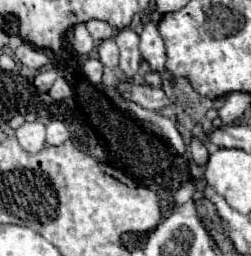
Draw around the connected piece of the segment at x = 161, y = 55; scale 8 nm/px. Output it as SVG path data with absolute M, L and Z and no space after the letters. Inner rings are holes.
M146 23L144 31L140 33L140 53L152 71L156 73L164 71L166 49L164 49L164 41L154 23Z

